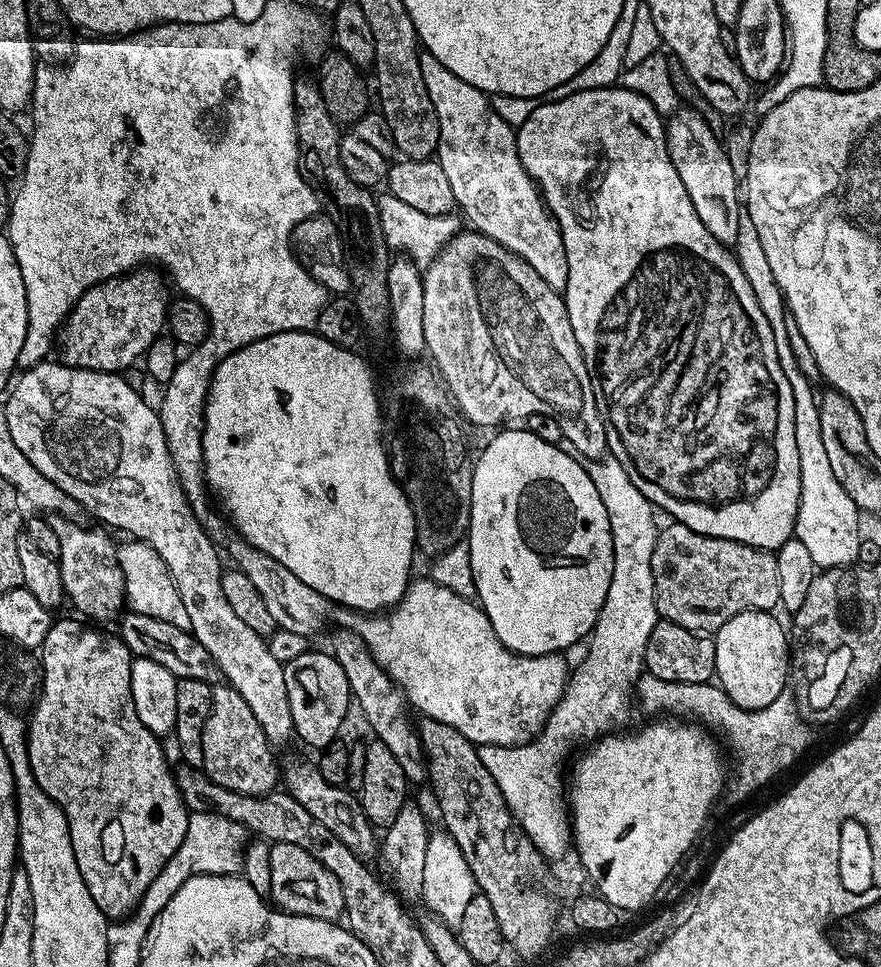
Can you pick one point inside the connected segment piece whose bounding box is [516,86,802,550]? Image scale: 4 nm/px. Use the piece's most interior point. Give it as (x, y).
(697, 409)

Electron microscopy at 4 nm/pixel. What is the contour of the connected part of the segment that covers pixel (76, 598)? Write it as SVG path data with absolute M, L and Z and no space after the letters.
M61 516L49 517L51 526L54 527L54 534L58 537L59 554L57 564L62 574L62 584L67 601L74 604L80 610L83 617L94 619L91 621L103 624L106 620L113 620L123 611L126 601L124 599L125 580L122 578L122 570L117 562L117 545L113 543L110 535L105 529L84 528L79 521L64 519Z

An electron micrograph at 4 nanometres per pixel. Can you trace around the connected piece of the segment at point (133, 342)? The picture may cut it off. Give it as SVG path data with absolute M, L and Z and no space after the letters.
M141 266L86 290L58 333L59 347L60 344L64 347L63 363L71 368L120 374L136 359L139 361L166 328L170 295L169 285L166 280L164 285L163 279L165 277L155 267Z

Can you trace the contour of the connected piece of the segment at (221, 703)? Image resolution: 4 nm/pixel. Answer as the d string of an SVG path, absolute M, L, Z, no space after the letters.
M227 682L217 683L212 690L210 714L206 718L206 726L202 730L202 771L218 786L226 786L226 790L238 790L238 794L265 796L278 784L278 764L272 761L273 745L266 738L262 726L258 726L258 718L254 718L254 710L246 706L246 698L238 694Z

